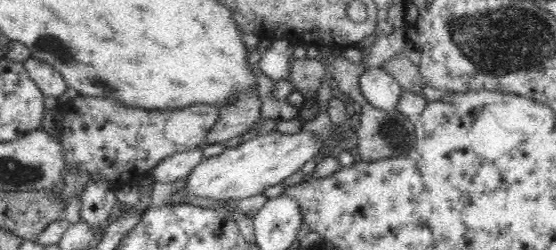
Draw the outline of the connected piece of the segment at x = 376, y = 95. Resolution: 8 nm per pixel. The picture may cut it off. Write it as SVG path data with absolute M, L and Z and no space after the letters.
M383 68L365 71L360 78L360 89L370 105L384 111L394 111L403 93L399 83Z

